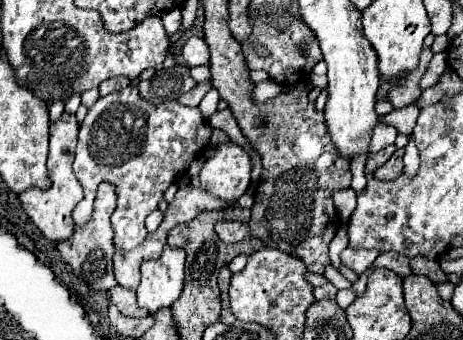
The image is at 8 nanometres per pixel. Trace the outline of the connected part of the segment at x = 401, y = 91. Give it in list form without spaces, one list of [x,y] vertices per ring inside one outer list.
[[[425,48],[421,52],[421,58],[419,58],[419,66],[413,70],[413,72],[407,72],[403,74],[397,84],[393,84],[387,92],[387,100],[393,104],[393,108],[405,108],[405,106],[411,106],[419,96],[421,96],[421,88],[419,88],[419,80],[421,76],[425,74],[427,66],[429,66],[429,60],[433,58],[433,52],[429,48]]]

